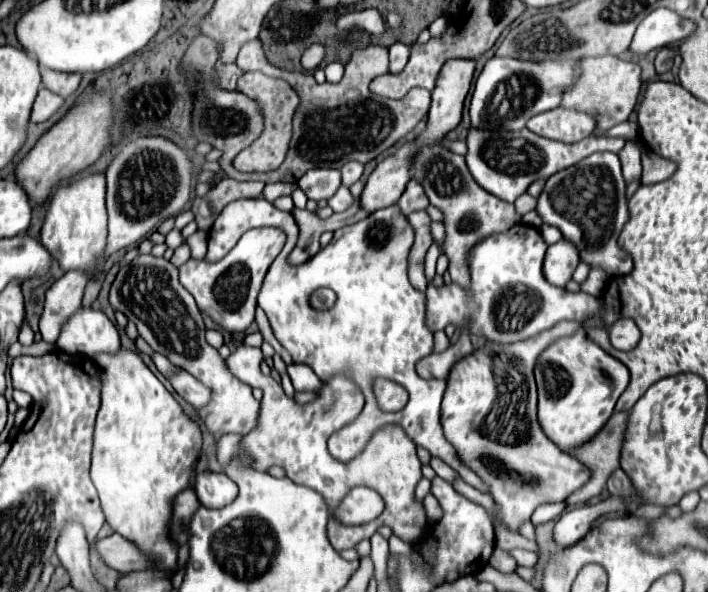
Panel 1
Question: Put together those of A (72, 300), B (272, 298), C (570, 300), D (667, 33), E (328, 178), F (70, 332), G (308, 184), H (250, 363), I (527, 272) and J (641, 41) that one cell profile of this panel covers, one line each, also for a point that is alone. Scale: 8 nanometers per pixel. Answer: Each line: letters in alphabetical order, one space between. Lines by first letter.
A
B
C I
D J
E G
F
H

